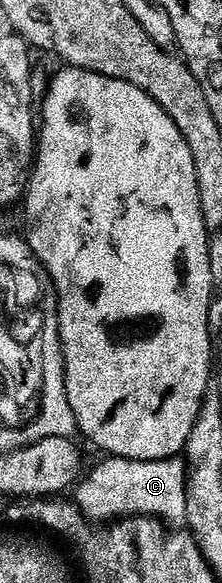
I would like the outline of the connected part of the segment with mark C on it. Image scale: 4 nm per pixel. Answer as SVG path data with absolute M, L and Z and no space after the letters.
M112 456L104 459L85 479L78 481L75 486L77 498L75 504L85 515L86 519L113 518L109 520L121 520L126 516L140 516L143 518L158 519L170 527L184 523L187 519L187 496L189 495L189 483L187 481L187 462L184 457L164 458L163 460L151 460L150 462L136 462L130 458L115 458Z

